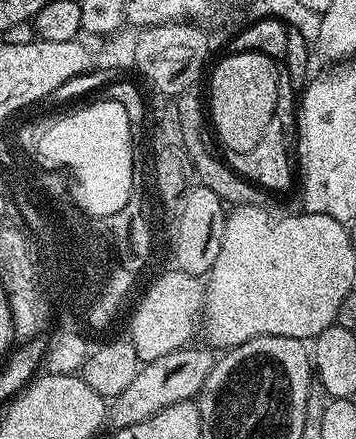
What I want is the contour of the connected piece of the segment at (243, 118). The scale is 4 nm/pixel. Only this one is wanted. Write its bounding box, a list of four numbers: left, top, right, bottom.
[206,53,278,154]

